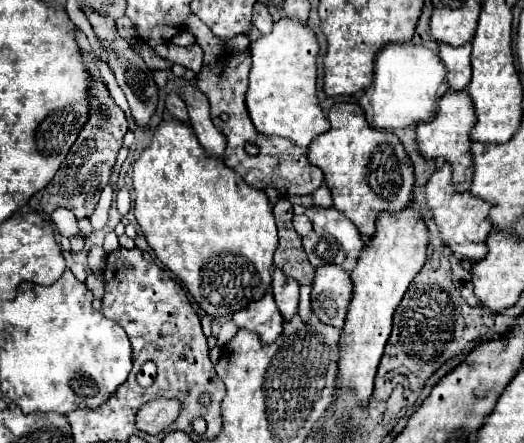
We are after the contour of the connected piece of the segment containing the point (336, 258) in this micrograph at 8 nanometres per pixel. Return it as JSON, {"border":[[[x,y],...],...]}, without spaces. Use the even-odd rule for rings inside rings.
{"border":[[[311,231],[309,235],[303,237],[303,247],[313,267],[321,267],[329,263],[341,265],[345,261],[345,251],[337,245],[333,235],[319,235]]]}

